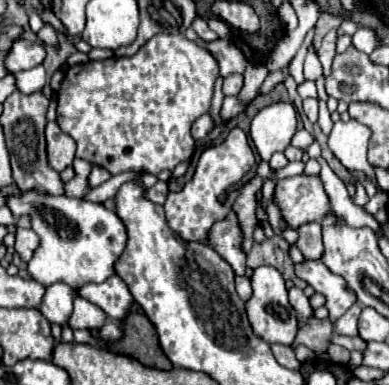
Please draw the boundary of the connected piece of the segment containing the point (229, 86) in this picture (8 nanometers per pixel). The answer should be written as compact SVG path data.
M234 74L234 76L228 76L226 80L224 80L224 94L226 96L236 96L238 92L240 92L240 88L242 88L242 78L240 78L240 74Z

